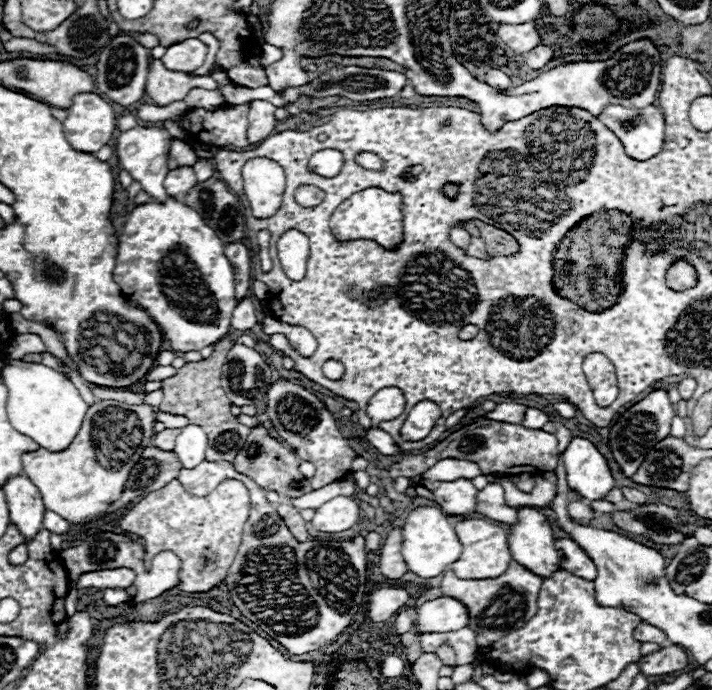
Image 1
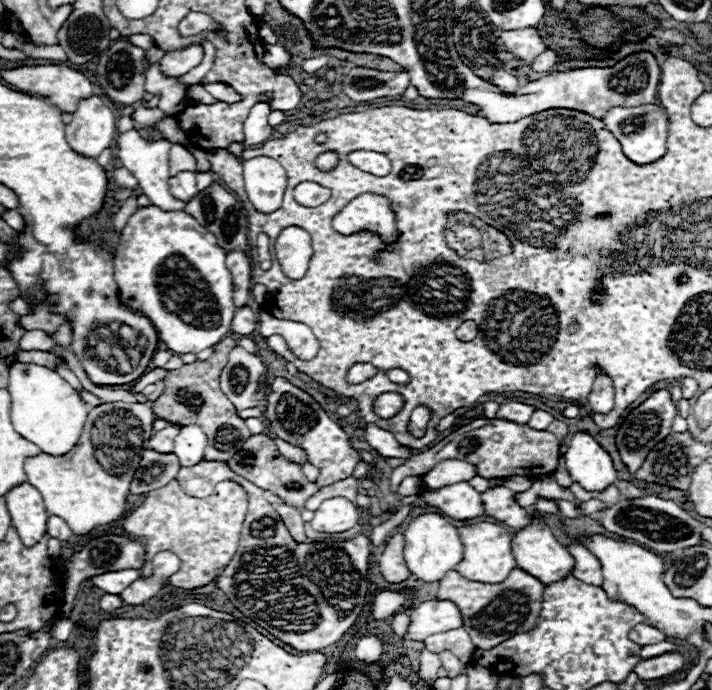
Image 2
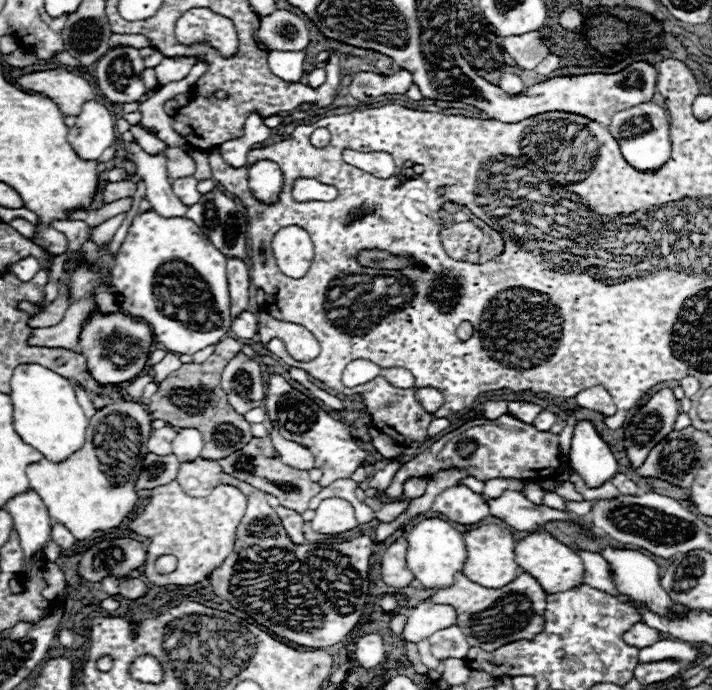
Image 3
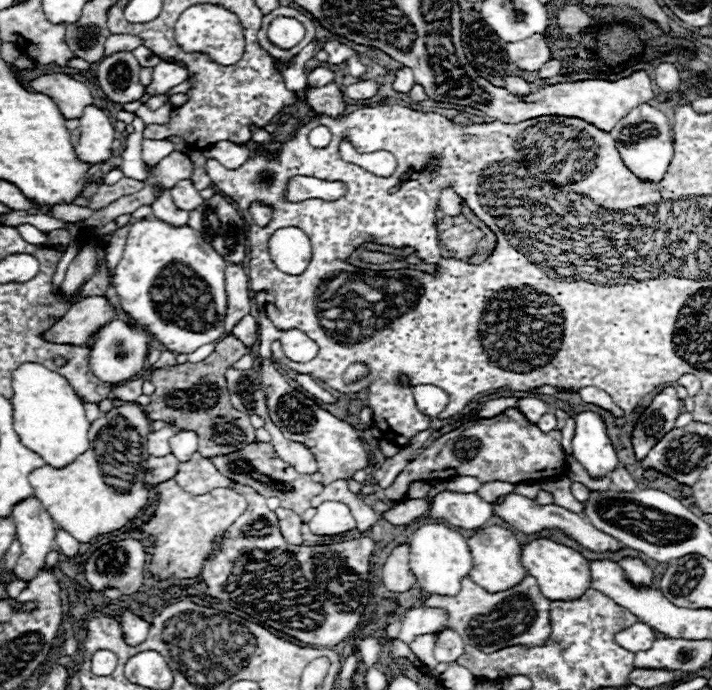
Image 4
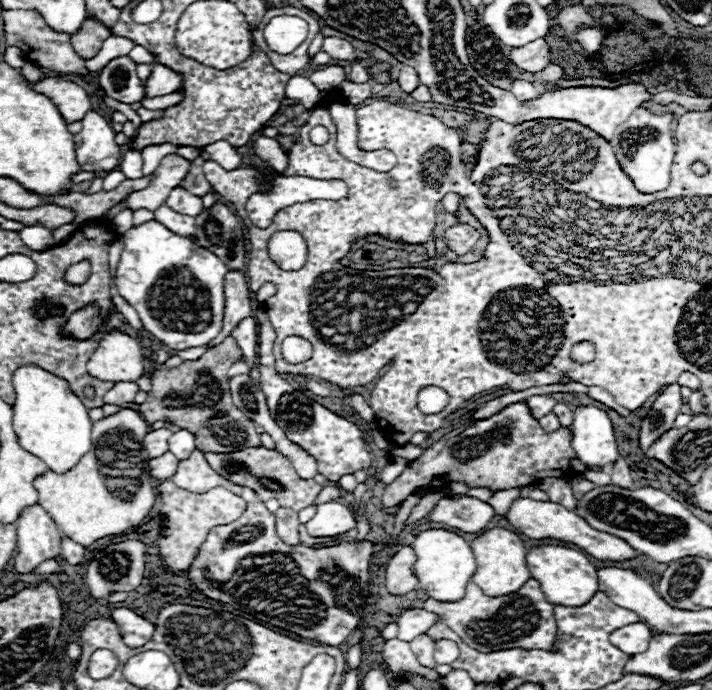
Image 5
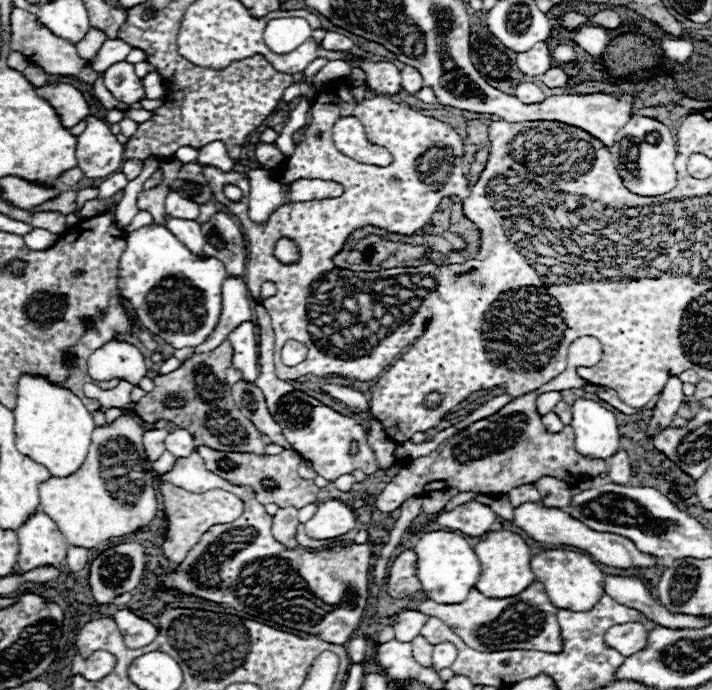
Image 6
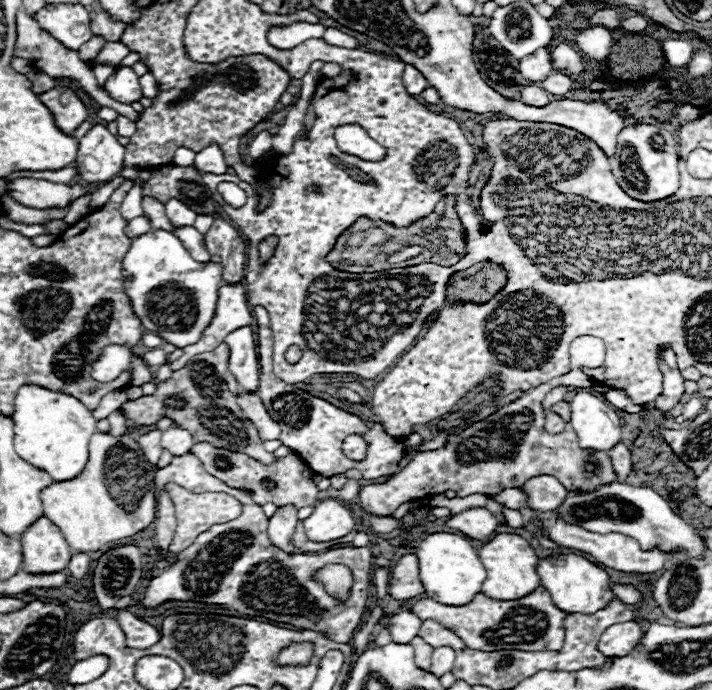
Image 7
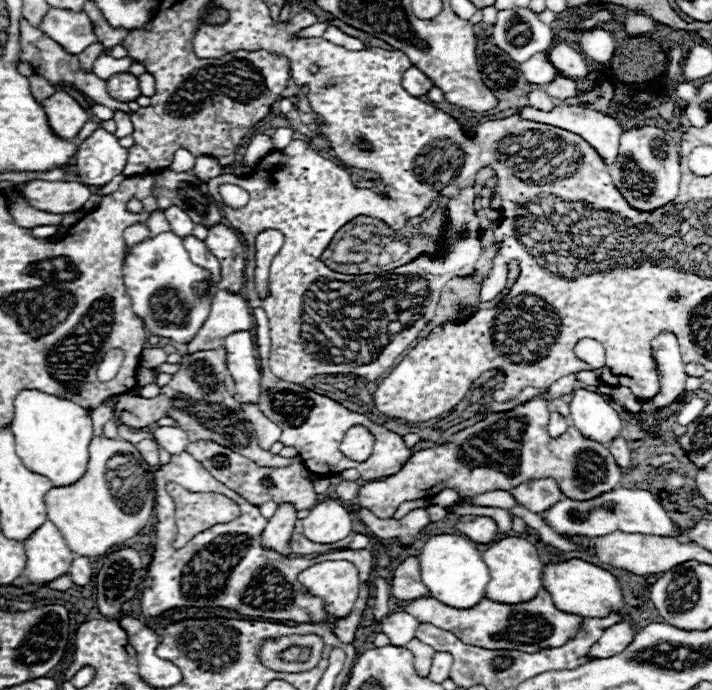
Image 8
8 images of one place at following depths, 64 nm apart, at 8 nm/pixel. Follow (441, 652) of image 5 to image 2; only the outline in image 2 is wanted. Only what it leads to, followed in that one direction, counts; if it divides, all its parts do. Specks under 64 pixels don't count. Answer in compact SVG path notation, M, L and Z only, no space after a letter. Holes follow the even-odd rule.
M454 628L454 630L448 630L448 632L432 634L432 636L428 636L428 640L424 644L426 644L428 650L432 650L436 654L450 650L456 658L464 660L464 664L472 662L474 644L470 642L470 636L464 628Z

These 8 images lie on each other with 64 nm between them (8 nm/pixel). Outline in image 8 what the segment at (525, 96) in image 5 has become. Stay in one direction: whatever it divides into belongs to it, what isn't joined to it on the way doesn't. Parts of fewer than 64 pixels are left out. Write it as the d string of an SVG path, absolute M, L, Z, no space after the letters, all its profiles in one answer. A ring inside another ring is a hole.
M534 90L534 92L530 92L530 106L550 112L554 108L554 100L544 90Z

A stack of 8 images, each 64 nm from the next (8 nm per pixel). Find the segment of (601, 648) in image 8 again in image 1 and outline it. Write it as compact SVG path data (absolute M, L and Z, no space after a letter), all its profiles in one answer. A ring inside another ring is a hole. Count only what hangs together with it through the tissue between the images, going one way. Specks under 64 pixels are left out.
M642 622L642 624L634 630L634 638L636 638L638 642L654 642L654 644L664 644L664 642L668 642L666 634L660 632L660 628L656 628L656 626L652 626L652 624L646 624L646 622Z

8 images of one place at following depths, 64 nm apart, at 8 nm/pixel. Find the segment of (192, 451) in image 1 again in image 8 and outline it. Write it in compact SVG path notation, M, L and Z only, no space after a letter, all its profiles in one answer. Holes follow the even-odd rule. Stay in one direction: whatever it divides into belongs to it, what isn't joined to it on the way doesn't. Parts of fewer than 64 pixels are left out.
M158 426L154 428L154 436L162 448L166 448L170 454L184 452L186 444L190 442L186 432L178 426Z

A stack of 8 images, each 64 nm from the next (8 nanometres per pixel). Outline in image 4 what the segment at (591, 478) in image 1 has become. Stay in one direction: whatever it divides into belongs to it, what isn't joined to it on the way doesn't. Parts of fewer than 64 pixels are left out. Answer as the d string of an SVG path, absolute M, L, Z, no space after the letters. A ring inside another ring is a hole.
M588 410L576 414L574 422L576 432L572 438L572 456L596 478L612 472L618 466L618 456L602 416Z

